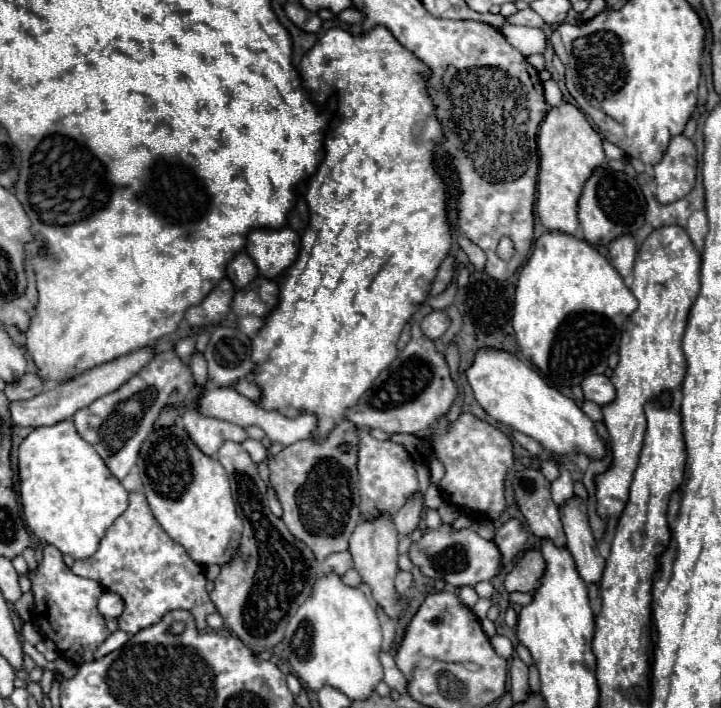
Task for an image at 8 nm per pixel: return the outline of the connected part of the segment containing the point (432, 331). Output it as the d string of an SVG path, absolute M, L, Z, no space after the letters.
M431 311L429 315L423 317L421 321L421 329L429 339L439 339L447 327L449 327L449 315L445 311Z

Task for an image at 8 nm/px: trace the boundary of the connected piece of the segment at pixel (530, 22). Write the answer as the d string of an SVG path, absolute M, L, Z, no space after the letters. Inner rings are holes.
M525 9L525 11L517 11L515 15L507 17L509 25L527 25L527 27L543 27L545 21L533 11L533 9Z

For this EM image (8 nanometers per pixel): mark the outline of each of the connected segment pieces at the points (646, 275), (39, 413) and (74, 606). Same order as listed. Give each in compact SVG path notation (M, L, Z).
M675 225L655 229L645 239L635 257L635 281L631 291L637 297L639 307L627 317L625 325L631 327L625 327L621 335L621 359L611 375L617 395L611 403L603 405L603 423L609 433L613 461L607 471L595 475L597 515L607 523L619 519L629 499L629 485L645 435L645 405L657 401L665 393L673 393L685 379L687 361L681 349L681 337L687 325L691 303L699 293L699 263L701 257L695 253L687 231Z
M143 347L143 349L137 349L129 355L115 359L115 361L93 367L87 373L81 373L79 377L75 377L71 381L55 385L29 401L15 401L15 403L11 403L13 423L27 425L27 427L41 427L41 425L55 425L59 421L65 421L65 419L73 417L75 411L91 405L95 399L99 399L111 391L117 391L125 381L129 381L133 375L137 375L153 357L155 357L155 347Z
M45 545L43 559L35 571L27 571L33 591L33 615L31 621L39 627L43 637L51 639L55 647L73 665L93 661L99 645L111 635L105 619L97 611L97 601L103 595L103 587L97 581L77 577L63 563L63 555L53 545Z

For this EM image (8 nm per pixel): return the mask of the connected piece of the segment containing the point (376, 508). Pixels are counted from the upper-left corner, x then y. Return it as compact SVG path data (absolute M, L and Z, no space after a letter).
M361 427L359 437L361 441L359 441L357 469L359 469L359 487L361 487L361 517L373 519L379 515L379 511L387 511L389 515L395 515L395 511L403 507L407 497L419 489L413 459L401 443L375 439L369 427Z

